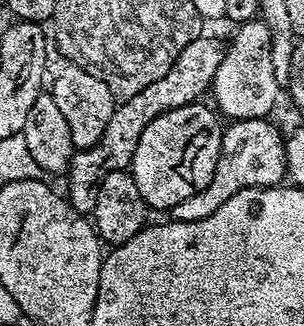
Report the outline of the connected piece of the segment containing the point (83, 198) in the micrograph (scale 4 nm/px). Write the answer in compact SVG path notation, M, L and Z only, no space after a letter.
M198 36L179 52L175 64L167 68L159 80L154 80L143 88L143 92L135 92L135 96L124 99L114 109L111 120L107 120L107 128L103 128L103 136L91 148L74 151L73 158L69 162L67 177L69 177L69 190L67 196L74 207L81 213L90 213L93 202L89 198L89 190L97 188L103 176L107 172L124 170L132 163L135 148L139 148L139 136L143 136L143 128L151 124L151 120L158 118L163 112L171 112L175 108L191 106L202 101L207 91L213 85L213 73L219 68L219 64L225 55L225 46L217 38L205 38Z

